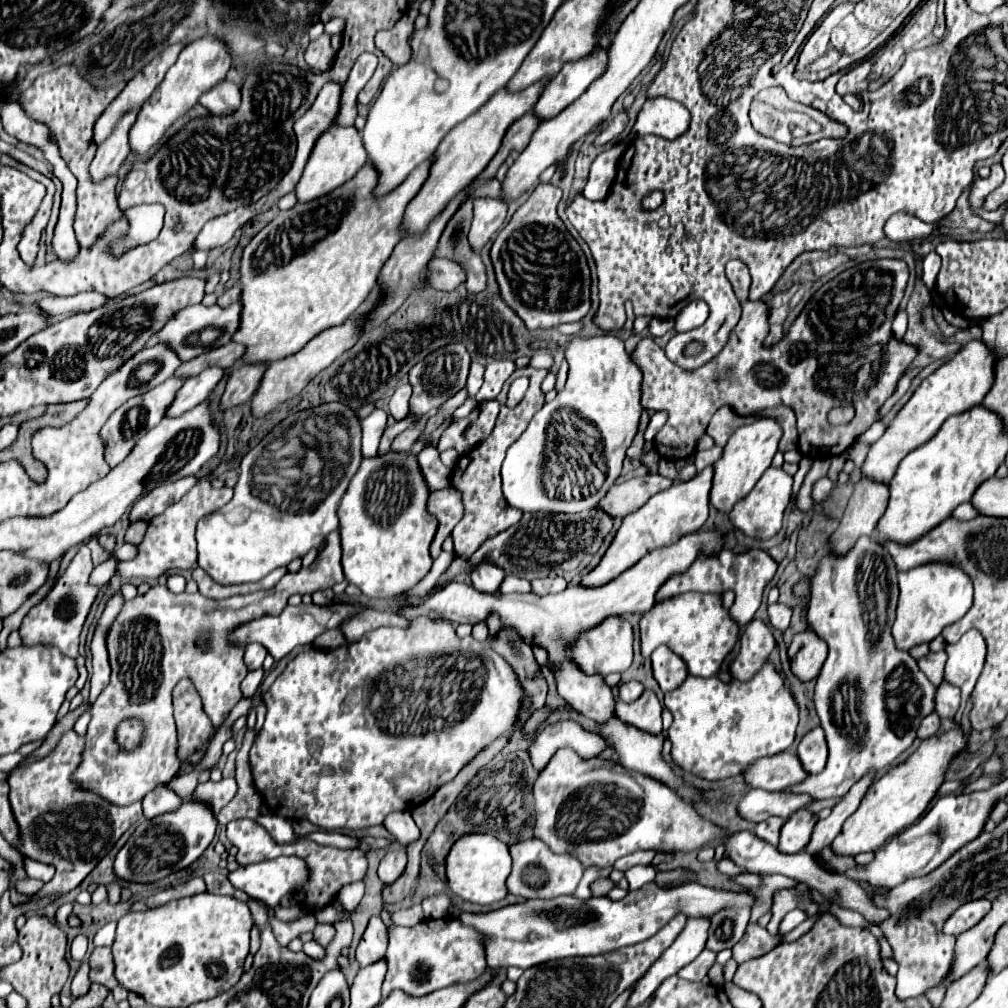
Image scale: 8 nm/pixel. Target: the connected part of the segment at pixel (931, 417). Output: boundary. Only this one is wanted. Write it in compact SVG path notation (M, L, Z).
M974 339L966 343L950 361L946 361L942 367L938 367L930 377L926 377L920 387L914 391L910 401L900 409L900 413L894 417L894 421L888 425L886 433L870 447L866 463L862 467L862 477L870 477L882 483L888 483L900 461L914 451L916 447L930 441L936 431L942 427L942 423L952 417L968 411L974 405L980 405L984 395L994 385L994 365L996 355L990 351L990 347L982 339Z

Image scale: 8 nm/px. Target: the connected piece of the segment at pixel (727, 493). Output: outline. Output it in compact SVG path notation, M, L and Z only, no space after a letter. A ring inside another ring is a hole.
M772 417L758 419L750 425L736 429L730 435L722 457L714 463L714 485L712 485L712 491L710 491L710 503L718 511L730 513L734 503L740 501L742 497L746 497L752 491L752 487L762 477L762 473L770 467L772 457L778 451L780 437L782 437L782 427L780 427L778 419L772 419Z

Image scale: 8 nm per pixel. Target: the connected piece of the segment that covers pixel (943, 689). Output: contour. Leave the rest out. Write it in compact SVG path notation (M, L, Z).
M942 681L936 689L936 697L934 697L934 711L940 717L954 717L956 711L960 707L960 689Z

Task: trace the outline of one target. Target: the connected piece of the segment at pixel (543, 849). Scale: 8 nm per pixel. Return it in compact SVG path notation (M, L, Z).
M540 839L520 841L512 845L510 855L514 867L512 867L512 875L508 877L508 891L520 895L522 899L554 899L560 895L570 895L576 891L584 873L584 867L576 857L556 855L550 851L546 843L540 843Z

